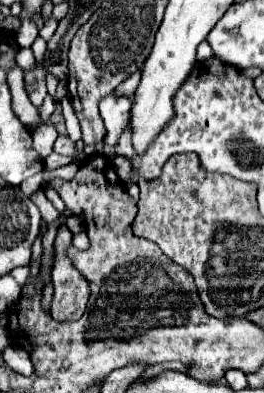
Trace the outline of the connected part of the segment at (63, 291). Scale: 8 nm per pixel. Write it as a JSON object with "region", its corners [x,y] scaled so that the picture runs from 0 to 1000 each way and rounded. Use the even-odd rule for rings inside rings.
{"region":[[[242,573],[220,583],[220,603],[205,613],[212,623],[212,664],[197,684],[197,715],[205,715],[205,746],[197,746],[197,776],[189,802],[212,817],[280,817],[303,812],[341,740],[326,710],[273,679],[265,659],[250,654],[250,634],[273,618],[273,593]]]}

